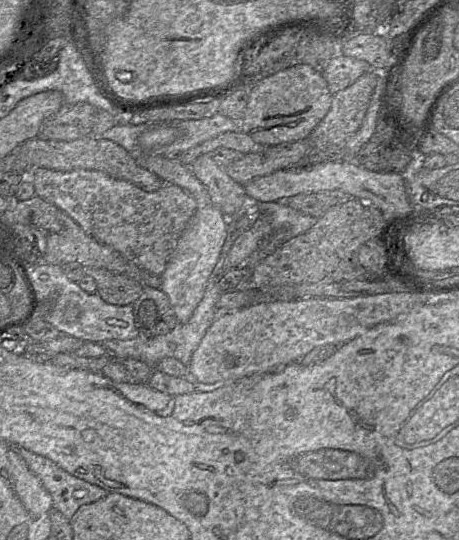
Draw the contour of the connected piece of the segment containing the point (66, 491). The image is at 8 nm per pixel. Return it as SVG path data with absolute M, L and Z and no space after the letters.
M17 448L30 471L41 481L52 497L52 507L71 519L78 508L84 504L104 498L108 492L97 485L90 484L63 470L52 460Z

